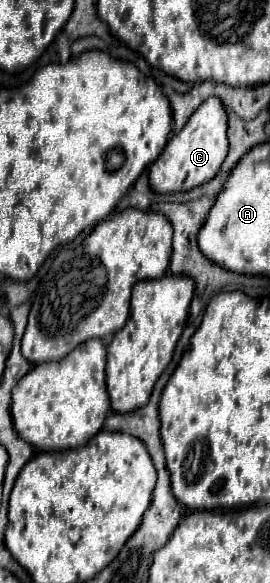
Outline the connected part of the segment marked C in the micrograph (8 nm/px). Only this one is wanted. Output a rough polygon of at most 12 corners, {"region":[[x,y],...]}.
{"region":[[206,99],[150,165],[158,193],[214,179],[228,113]]}

